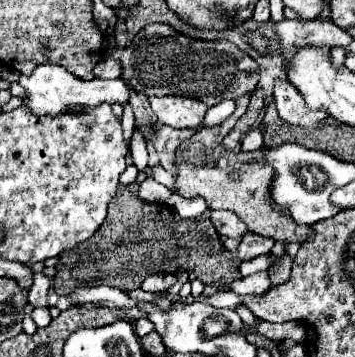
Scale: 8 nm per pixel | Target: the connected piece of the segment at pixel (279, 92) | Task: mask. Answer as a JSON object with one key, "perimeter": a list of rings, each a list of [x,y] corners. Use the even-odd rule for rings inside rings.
{"perimeter":[[[287,67],[279,73],[273,95],[281,119],[289,125],[315,125],[327,117],[325,111],[311,111],[307,103],[303,103],[303,95],[299,95],[295,85],[287,79]]]}

